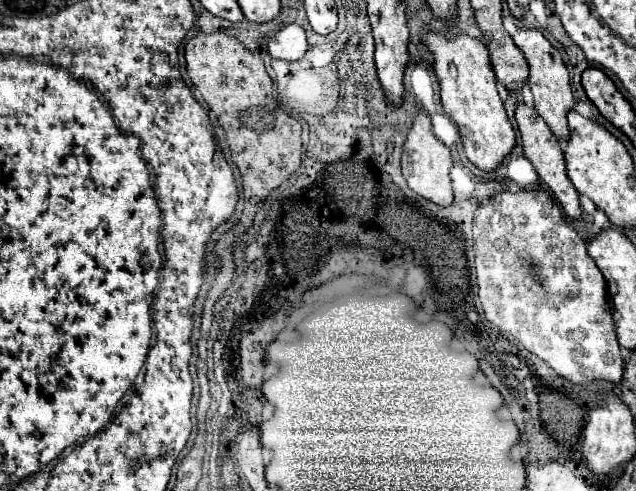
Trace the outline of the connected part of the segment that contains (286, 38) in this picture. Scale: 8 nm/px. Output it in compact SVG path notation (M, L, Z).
M295 23L279 29L275 37L267 43L267 53L273 59L285 59L285 61L301 59L307 49L309 49L309 43L307 43L305 31Z

